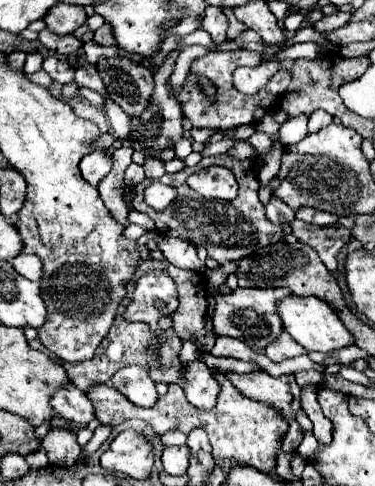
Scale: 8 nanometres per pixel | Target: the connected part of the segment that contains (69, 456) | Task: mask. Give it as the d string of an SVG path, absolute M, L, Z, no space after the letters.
M52 428L42 438L42 448L56 466L72 466L80 458L80 444L76 442L76 432L68 428Z

